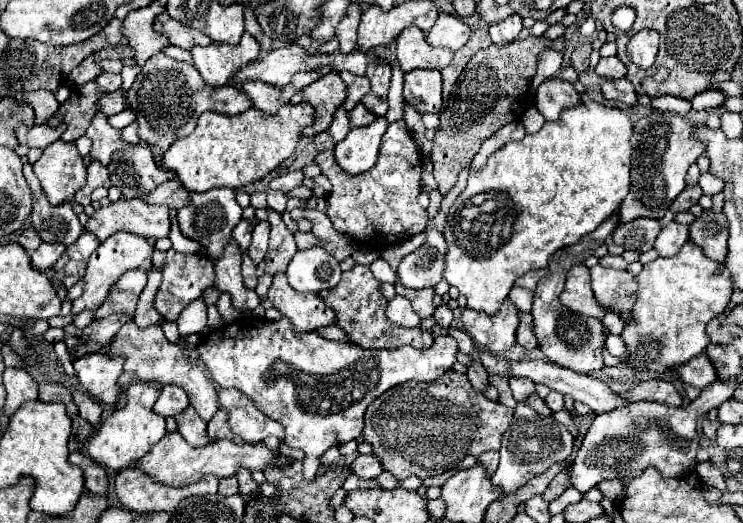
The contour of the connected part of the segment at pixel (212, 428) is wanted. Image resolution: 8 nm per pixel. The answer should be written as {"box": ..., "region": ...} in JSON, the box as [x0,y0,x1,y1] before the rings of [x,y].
{"box":[207,410,243,444],"region":[[[219,410],[207,424],[207,436],[211,442],[215,440],[221,440],[221,438],[229,438],[233,440],[235,444],[243,444],[243,440],[239,440],[239,436],[231,434],[231,430],[227,428],[227,414],[223,410]]]}

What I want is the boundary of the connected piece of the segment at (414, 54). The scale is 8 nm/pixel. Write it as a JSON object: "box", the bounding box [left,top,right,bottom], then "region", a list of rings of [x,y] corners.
{"box":[397,28,453,72],"region":[[[405,28],[397,38],[397,60],[403,72],[425,68],[443,70],[453,60],[453,52],[447,48],[433,48],[425,40],[425,32],[419,28]]]}

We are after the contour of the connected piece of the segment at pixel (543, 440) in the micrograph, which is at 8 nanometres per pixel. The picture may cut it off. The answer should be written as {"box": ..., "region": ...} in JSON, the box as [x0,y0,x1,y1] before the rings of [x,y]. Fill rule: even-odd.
{"box":[491,402,573,496],"region":[[[517,402],[515,416],[501,440],[499,448],[501,458],[495,474],[491,476],[491,484],[499,486],[503,496],[515,494],[527,480],[545,472],[551,464],[565,460],[571,454],[571,448],[573,448],[573,436],[563,424],[559,424],[553,416],[543,418],[531,406]]]}

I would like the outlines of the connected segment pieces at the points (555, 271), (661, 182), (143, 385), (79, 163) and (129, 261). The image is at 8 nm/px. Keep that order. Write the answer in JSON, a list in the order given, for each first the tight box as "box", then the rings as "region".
[{"box":[533,216,617,372],"region":[[[615,216],[607,218],[597,230],[593,230],[589,236],[585,236],[579,244],[567,246],[563,250],[559,250],[551,264],[549,264],[549,274],[539,282],[539,288],[535,290],[535,300],[533,300],[533,334],[537,336],[539,348],[541,352],[553,362],[559,364],[563,368],[575,370],[575,372],[597,372],[603,368],[603,344],[605,344],[605,334],[603,334],[603,324],[599,320],[587,320],[583,316],[573,314],[571,310],[567,310],[561,302],[559,302],[559,294],[563,292],[563,284],[565,284],[565,276],[569,272],[571,266],[575,264],[583,264],[589,254],[593,254],[593,250],[597,246],[601,246],[605,242],[605,238],[617,228],[617,220]]]},{"box":[619,110,703,224],"region":[[[649,110],[633,124],[631,156],[631,190],[619,206],[619,224],[635,218],[663,218],[675,196],[685,188],[689,166],[703,154],[703,144],[691,136],[691,122],[673,112]]]},{"box":[87,382,165,470],"region":[[[137,382],[127,388],[127,404],[121,410],[115,410],[109,418],[105,418],[95,434],[89,436],[87,454],[103,468],[123,470],[129,468],[133,460],[143,458],[153,444],[157,444],[165,434],[165,418],[155,414],[151,406],[155,404],[159,394],[159,386],[151,386],[147,382]]]},{"box":[33,142,85,214],"region":[[[53,142],[43,150],[43,156],[33,164],[33,170],[53,206],[69,202],[77,214],[83,212],[73,196],[85,186],[85,166],[73,142]]]},{"box":[71,232,151,314],"region":[[[115,232],[111,238],[107,238],[105,242],[99,244],[97,252],[89,258],[87,264],[87,274],[85,274],[85,292],[81,298],[73,300],[73,308],[71,314],[79,314],[83,310],[97,310],[103,300],[107,298],[109,288],[119,280],[119,276],[131,268],[145,268],[151,270],[151,244],[147,242],[145,236],[139,234],[131,234],[131,232]]]}]

